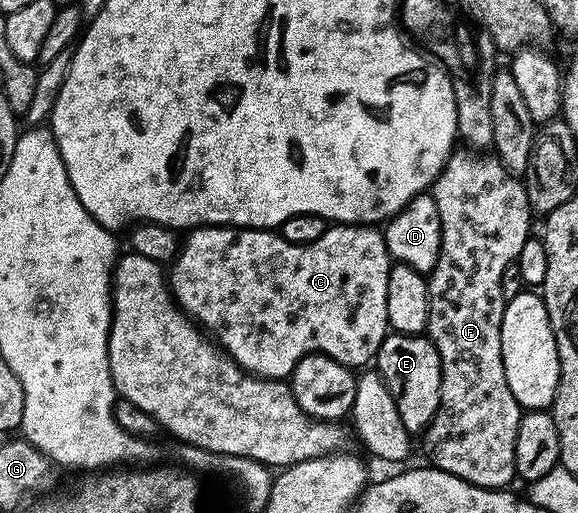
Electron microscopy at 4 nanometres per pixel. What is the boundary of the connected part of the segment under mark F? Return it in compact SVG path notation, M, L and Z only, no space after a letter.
M457 149L448 158L448 163L442 168L442 172L432 183L430 193L432 199L438 204L438 216L442 224L442 244L438 264L434 264L432 273L427 275L428 279L428 329L427 337L432 339L433 344L440 353L442 364L442 392L440 393L440 407L434 416L428 429L422 435L424 446L432 457L431 465L438 470L445 470L462 480L466 480L475 486L483 486L486 490L498 490L507 487L508 481L516 478L516 465L514 464L514 448L518 436L518 424L522 407L518 400L514 400L514 392L510 392L510 384L506 384L506 368L502 364L502 316L504 315L504 303L506 299L502 296L502 272L506 272L508 266L513 265L519 259L522 248L530 241L528 229L532 226L534 211L528 204L528 191L525 183L515 174L511 174L506 167L495 156L489 156L484 152L469 152L467 149Z

